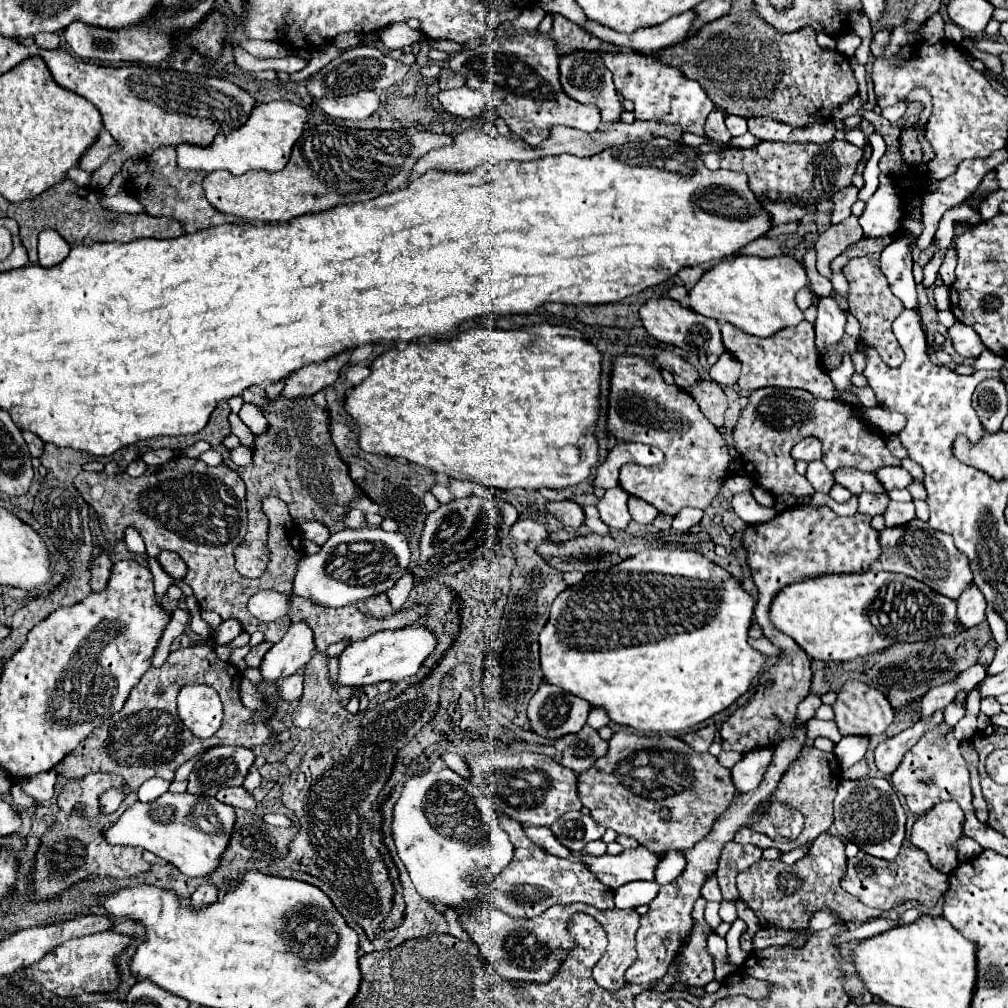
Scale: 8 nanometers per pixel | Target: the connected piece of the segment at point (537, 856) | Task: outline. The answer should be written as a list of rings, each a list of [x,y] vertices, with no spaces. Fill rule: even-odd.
[[[499,815],[499,823],[501,823],[503,831],[507,831],[511,843],[515,845],[515,859],[501,871],[499,877],[483,883],[483,895],[479,895],[479,905],[499,909],[515,919],[537,917],[545,909],[549,909],[551,905],[557,905],[557,903],[581,901],[581,903],[595,905],[597,909],[615,907],[613,891],[603,887],[603,883],[599,883],[599,879],[595,879],[595,875],[591,875],[591,871],[587,871],[587,867],[583,867],[583,863],[579,863],[575,859],[561,859],[561,857],[549,855],[539,845],[531,843],[531,839],[527,839],[523,827],[511,817]]]

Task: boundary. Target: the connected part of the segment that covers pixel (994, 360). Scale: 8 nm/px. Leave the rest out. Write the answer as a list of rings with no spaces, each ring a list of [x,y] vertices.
[[[985,349],[985,351],[979,355],[979,359],[975,359],[973,365],[975,365],[975,369],[1003,369],[1005,359]]]

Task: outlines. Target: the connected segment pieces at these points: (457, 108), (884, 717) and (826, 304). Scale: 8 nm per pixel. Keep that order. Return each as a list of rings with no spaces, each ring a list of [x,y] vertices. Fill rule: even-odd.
[[[459,87],[459,89],[449,89],[439,93],[439,103],[443,109],[453,115],[453,117],[463,117],[463,119],[473,119],[481,115],[485,107],[485,99],[481,91],[473,91],[469,87]]]
[[[859,679],[845,681],[841,685],[841,689],[837,691],[837,701],[833,705],[833,711],[835,711],[833,721],[837,723],[841,735],[863,735],[863,737],[881,735],[895,719],[895,711],[891,707],[891,703],[887,701],[887,697],[879,689],[867,685]]]
[[[821,297],[817,307],[819,313],[815,321],[815,345],[819,351],[825,351],[845,335],[847,315],[833,297]]]

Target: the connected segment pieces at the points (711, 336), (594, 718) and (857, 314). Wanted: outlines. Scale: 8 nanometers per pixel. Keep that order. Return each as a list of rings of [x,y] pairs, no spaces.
[[[659,297],[659,299],[649,299],[641,309],[639,309],[643,327],[651,337],[655,337],[661,343],[671,343],[681,349],[703,349],[705,353],[717,353],[721,355],[725,351],[723,341],[721,341],[721,331],[715,319],[703,317],[689,307],[683,307],[679,301],[671,297]]]
[[[593,707],[591,709],[591,713],[589,713],[589,725],[593,727],[593,729],[601,729],[601,727],[605,727],[605,725],[609,725],[609,715],[607,715],[607,711],[605,709],[601,709],[601,707]]]
[[[879,253],[851,259],[843,267],[843,275],[849,281],[849,313],[861,323],[861,339],[869,347],[873,347],[887,365],[899,367],[905,355],[903,349],[899,347],[899,341],[895,339],[895,333],[891,331],[891,325],[905,307],[891,293],[891,287],[887,287],[887,277],[883,275],[883,271],[879,271]]]

